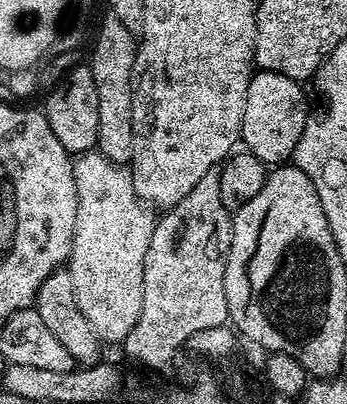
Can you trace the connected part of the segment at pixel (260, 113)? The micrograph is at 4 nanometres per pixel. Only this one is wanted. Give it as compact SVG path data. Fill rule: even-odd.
M255 70L248 85L248 101L244 105L242 118L241 142L245 150L251 151L260 162L267 165L282 165L293 156L296 145L306 128L308 112L306 112L306 95L302 92L303 84L297 79L289 79L275 71Z

